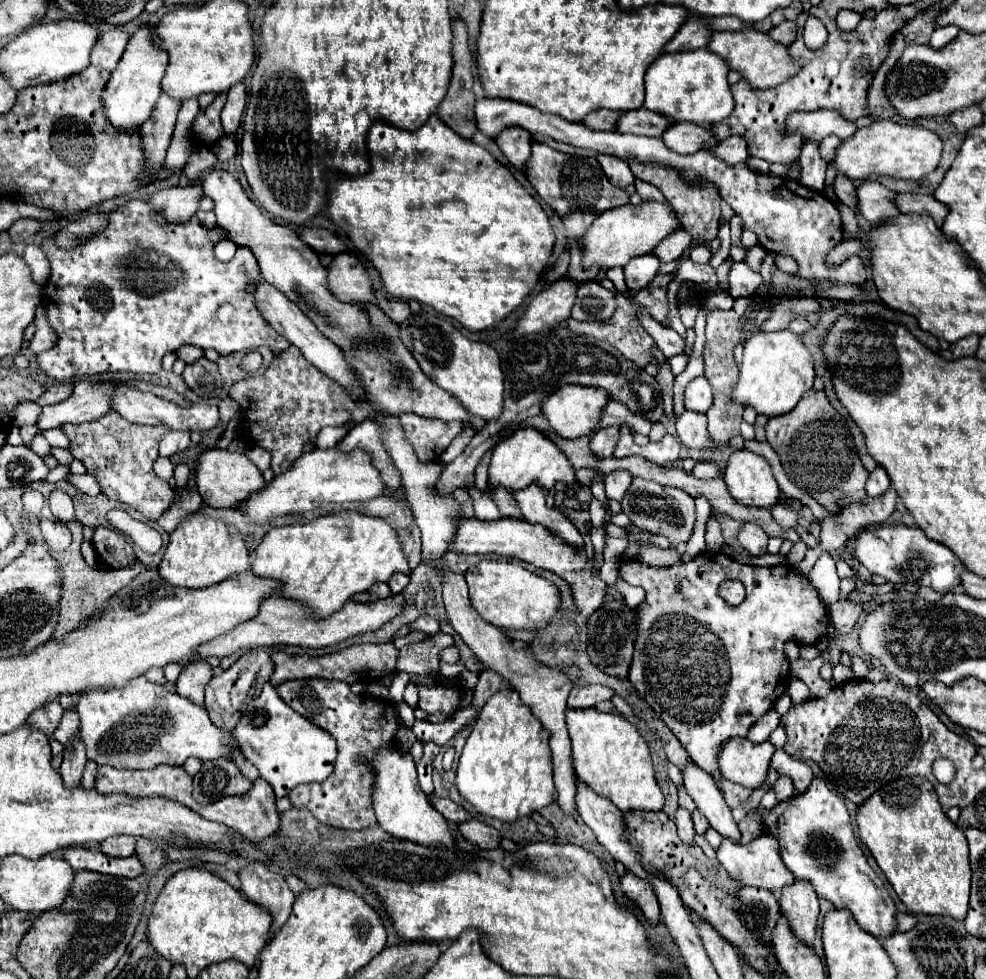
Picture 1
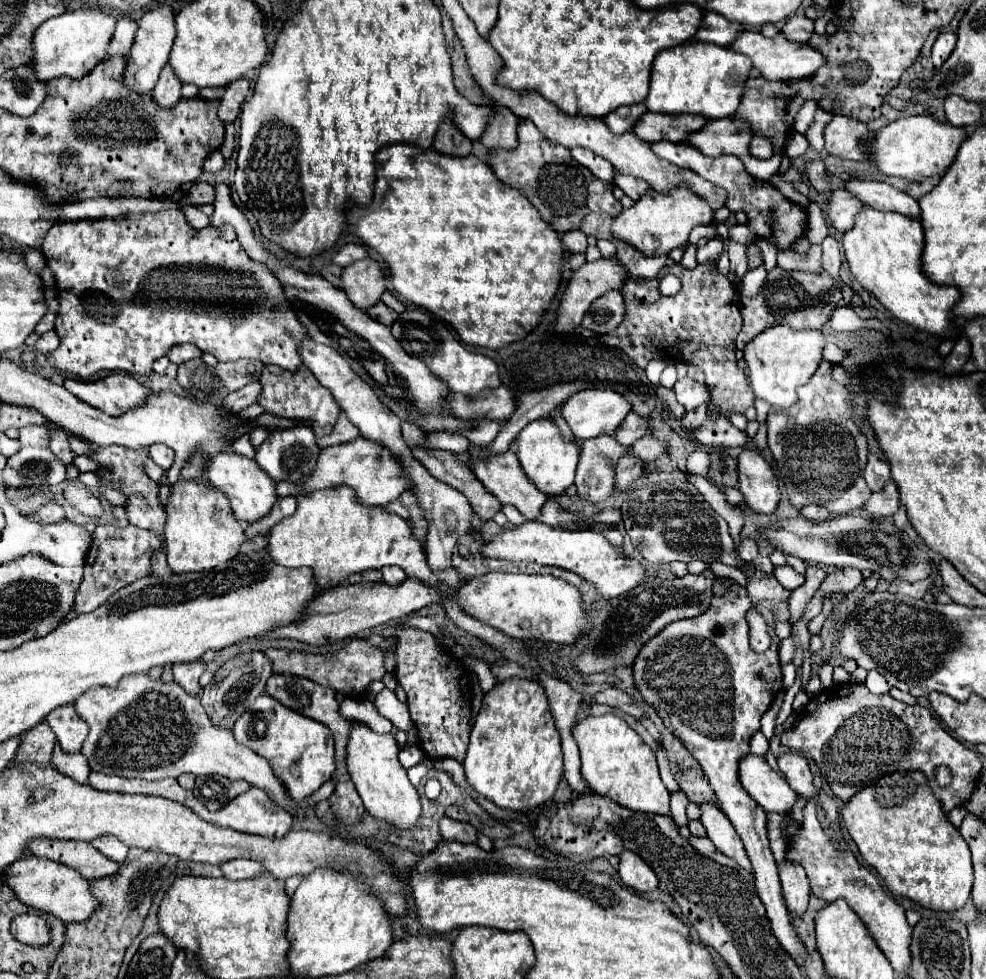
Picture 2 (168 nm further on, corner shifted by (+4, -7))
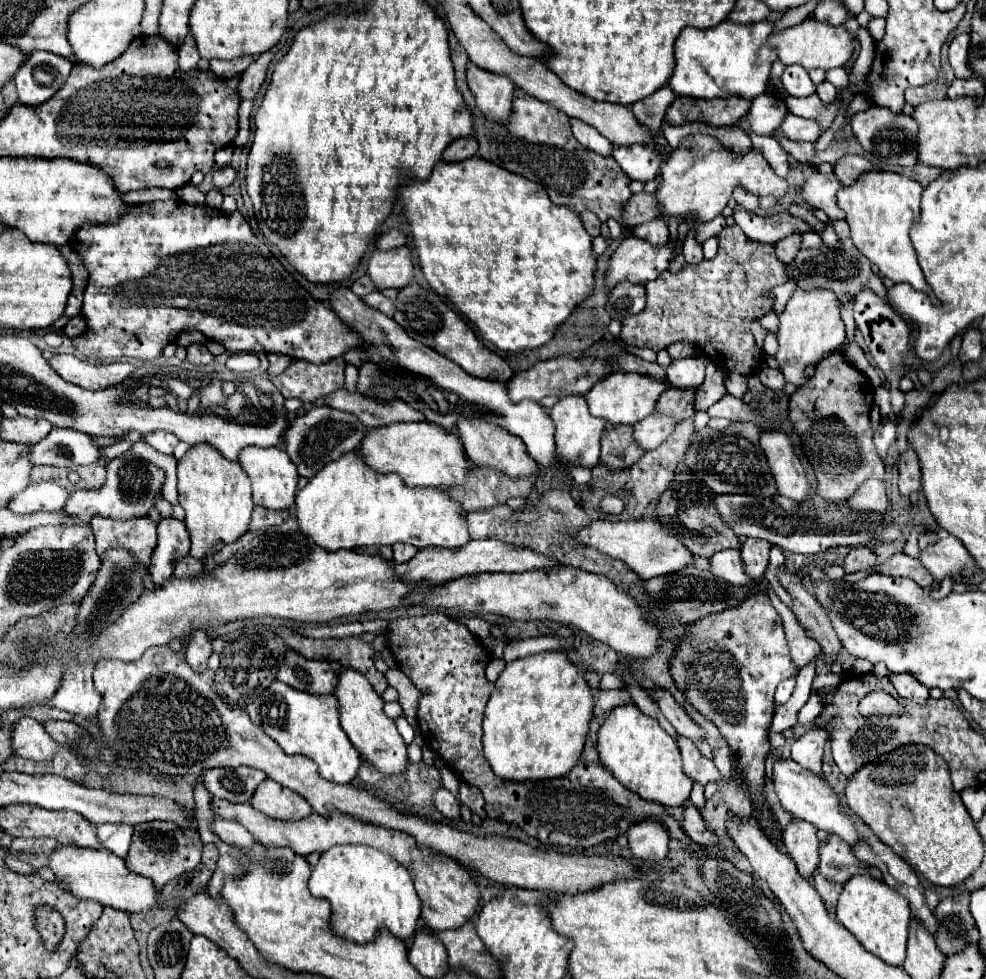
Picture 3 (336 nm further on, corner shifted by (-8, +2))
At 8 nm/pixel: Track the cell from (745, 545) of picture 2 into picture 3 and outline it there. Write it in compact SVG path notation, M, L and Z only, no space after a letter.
M746 539L742 543L742 561L748 577L762 577L770 559L770 549L768 541L764 539Z

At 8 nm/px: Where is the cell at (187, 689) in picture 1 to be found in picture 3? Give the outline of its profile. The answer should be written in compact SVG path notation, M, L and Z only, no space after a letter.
M194 633L190 643L188 643L188 649L186 649L186 661L188 661L188 665L196 673L204 673L210 655L212 655L210 637L206 633Z

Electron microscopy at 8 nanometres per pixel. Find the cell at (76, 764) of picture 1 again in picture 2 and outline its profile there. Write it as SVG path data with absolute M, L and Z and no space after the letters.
M60 706L48 714L46 724L54 730L60 746L66 752L78 752L88 734L88 724L76 714L74 706Z

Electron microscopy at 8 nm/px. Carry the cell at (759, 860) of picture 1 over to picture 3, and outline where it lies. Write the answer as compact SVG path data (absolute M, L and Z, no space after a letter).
M686 807L684 811L684 821L682 821L682 829L688 833L688 837L700 845L712 845L712 847L718 847L720 845L720 839L718 835L708 829L706 821L702 819L700 811L696 807Z

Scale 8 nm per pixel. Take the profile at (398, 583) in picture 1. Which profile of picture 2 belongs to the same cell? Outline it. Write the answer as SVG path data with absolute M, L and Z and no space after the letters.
M384 566L382 574L384 574L384 582L388 582L388 584L398 584L406 578L404 570L400 570L398 566Z

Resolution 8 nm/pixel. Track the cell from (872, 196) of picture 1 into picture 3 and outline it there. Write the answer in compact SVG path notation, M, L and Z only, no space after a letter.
M818 173L802 185L802 197L816 209L822 209L830 219L844 219L844 211L836 201L838 189L842 189L842 183L836 175Z

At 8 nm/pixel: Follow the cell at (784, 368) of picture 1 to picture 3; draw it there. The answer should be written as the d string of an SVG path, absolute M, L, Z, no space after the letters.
M812 289L810 293L794 291L790 301L786 303L784 311L778 315L778 351L774 355L778 369L782 371L786 383L792 383L796 387L804 387L810 377L806 375L806 369L812 365L816 367L826 355L836 351L844 339L844 321L840 317L840 303L832 293L822 289Z

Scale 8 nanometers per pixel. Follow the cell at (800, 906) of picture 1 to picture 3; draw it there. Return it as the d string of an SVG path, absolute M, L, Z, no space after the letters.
M794 821L782 831L782 841L786 847L786 853L796 863L798 873L804 879L810 879L818 869L818 839L816 839L816 827L808 825L806 821Z

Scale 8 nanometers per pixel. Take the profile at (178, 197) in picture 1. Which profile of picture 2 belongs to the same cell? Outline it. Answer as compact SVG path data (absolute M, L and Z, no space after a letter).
M196 182L190 188L190 194L180 200L180 204L190 204L190 206L202 206L212 202L214 202L214 186L208 182Z

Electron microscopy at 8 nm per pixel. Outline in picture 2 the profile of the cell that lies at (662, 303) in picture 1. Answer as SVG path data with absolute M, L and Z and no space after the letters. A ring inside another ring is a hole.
M708 260L698 264L694 270L674 264L664 266L656 278L630 278L622 288L622 296L626 300L626 318L614 332L600 336L604 344L626 352L640 368L646 368L652 358L694 362L706 374L712 402L722 410L722 414L730 408L744 412L754 404L754 394L748 388L746 374L738 370L736 360L736 336L742 328L740 296L734 292L728 278L718 272L716 262ZM666 272L676 274L682 283L680 292L670 298L658 292L658 282Z

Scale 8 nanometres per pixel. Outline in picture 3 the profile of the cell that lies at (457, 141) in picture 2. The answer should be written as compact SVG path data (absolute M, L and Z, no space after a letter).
M460 137L444 149L442 159L444 161L462 161L462 159L474 157L476 153L478 153L478 141L474 137Z

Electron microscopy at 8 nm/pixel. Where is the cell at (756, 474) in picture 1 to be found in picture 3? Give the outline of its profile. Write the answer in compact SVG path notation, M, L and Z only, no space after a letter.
M766 431L760 435L760 447L764 449L766 461L774 475L778 495L784 495L796 503L804 501L810 491L806 471L794 455L792 441L780 431Z

